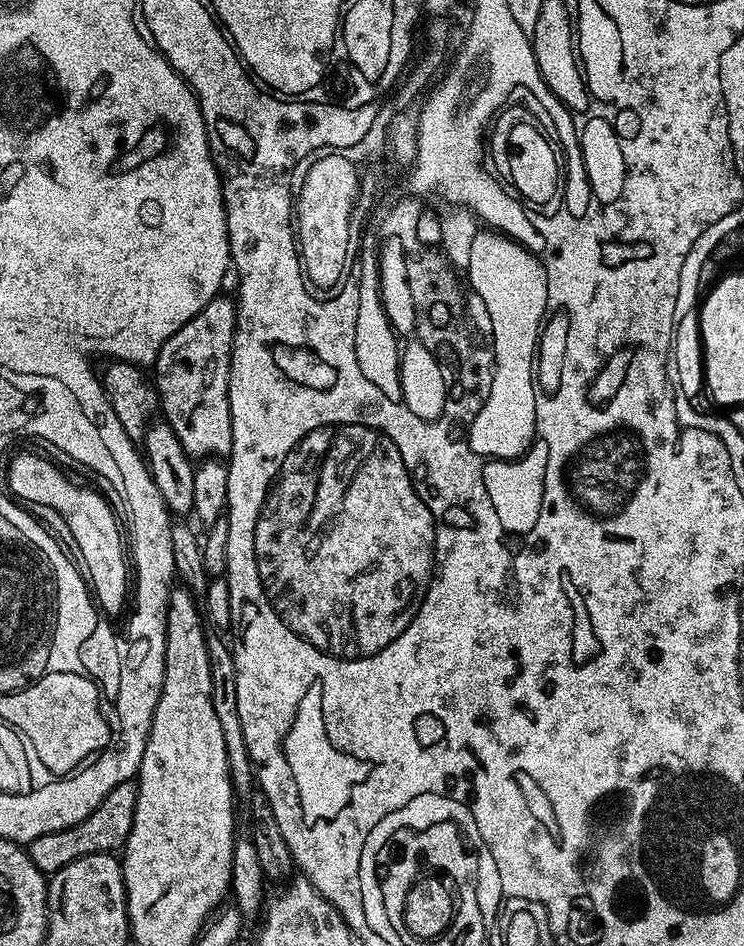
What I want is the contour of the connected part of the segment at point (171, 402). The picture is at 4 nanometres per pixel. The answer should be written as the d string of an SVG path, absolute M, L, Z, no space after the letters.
M218 294L182 330L164 341L162 350L154 358L154 383L158 393L158 404L162 409L163 419L178 434L178 442L191 458L224 458L232 450L232 419L230 418L230 398L228 397L228 379L232 361L232 343L236 333L235 299Z

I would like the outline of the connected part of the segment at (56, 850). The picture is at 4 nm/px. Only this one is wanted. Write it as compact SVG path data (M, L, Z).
M135 779L122 782L114 786L114 790L110 790L110 794L106 794L106 798L102 798L100 805L82 822L34 838L26 845L26 851L34 866L38 866L38 870L42 870L45 874L51 874L62 870L62 866L70 866L70 862L83 856L99 852L119 853L124 843L128 841L128 835L134 826L134 810L139 793Z

